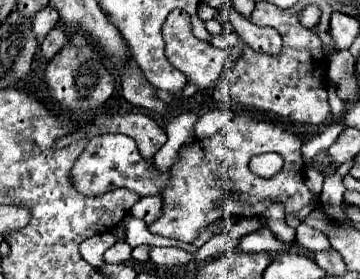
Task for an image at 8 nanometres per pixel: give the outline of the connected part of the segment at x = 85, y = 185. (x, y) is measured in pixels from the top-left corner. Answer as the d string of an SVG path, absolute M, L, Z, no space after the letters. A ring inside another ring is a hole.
M238 116L226 124L226 128L210 138L194 138L186 142L176 162L168 172L160 172L154 162L142 158L136 142L126 134L104 134L88 142L84 154L72 168L74 184L82 194L104 194L112 188L126 186L140 196L160 194L162 214L148 230L152 234L192 242L196 232L220 218L258 218L272 204L280 204L286 214L296 214L304 208L314 208L316 196L304 184L304 164L300 156L302 142L268 122L254 120L250 116ZM276 152L284 158L282 170L272 178L260 178L250 172L248 162L252 156Z

